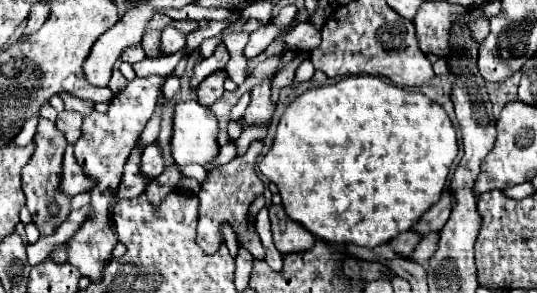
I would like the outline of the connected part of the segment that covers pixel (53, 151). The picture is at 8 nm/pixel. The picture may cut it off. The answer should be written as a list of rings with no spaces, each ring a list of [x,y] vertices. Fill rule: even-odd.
[[[44,117],[38,119],[38,129],[34,135],[34,153],[30,161],[22,169],[22,189],[26,195],[26,207],[32,213],[32,221],[36,223],[40,235],[50,235],[68,215],[70,215],[70,199],[58,191],[60,177],[62,177],[62,155],[68,145],[62,131],[56,129],[56,125]],[[54,203],[58,207],[58,213],[52,215],[48,211],[48,205]]]

